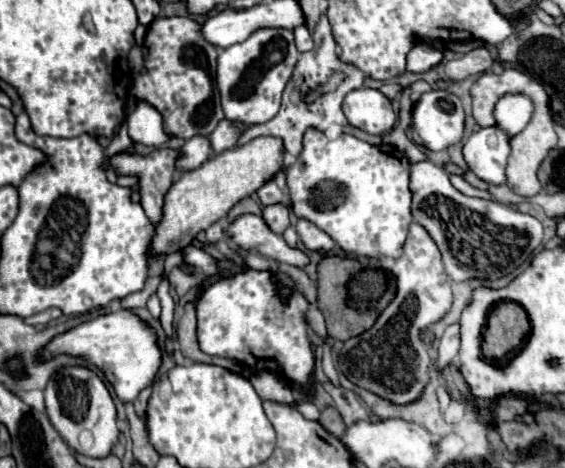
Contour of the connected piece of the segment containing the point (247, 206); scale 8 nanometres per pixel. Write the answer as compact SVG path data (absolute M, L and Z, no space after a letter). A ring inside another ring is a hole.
M247 197L247 199L243 199L243 201L239 201L233 209L231 209L231 213L229 213L229 221L233 221L235 217L239 217L239 215L243 215L243 213L255 213L255 215L261 215L261 205L253 199L253 197Z

